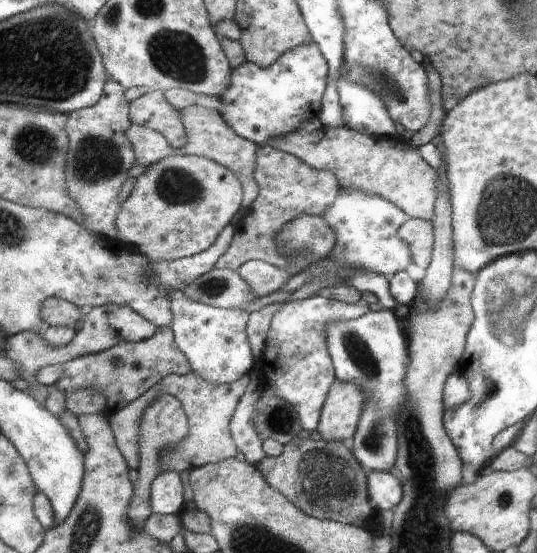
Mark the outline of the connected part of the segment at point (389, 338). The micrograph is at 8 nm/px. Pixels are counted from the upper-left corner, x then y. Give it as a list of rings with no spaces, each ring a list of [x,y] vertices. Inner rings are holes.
[[[368,311],[353,320],[335,320],[327,328],[327,350],[330,351],[331,358],[335,358],[334,376],[339,382],[353,382],[365,392],[365,404],[361,410],[361,418],[357,428],[355,428],[354,438],[349,441],[349,447],[355,456],[359,466],[365,466],[368,472],[388,472],[397,462],[397,448],[399,448],[399,434],[397,434],[397,424],[395,424],[395,414],[399,414],[401,404],[409,400],[407,390],[403,388],[403,378],[407,372],[407,342],[401,332],[401,326],[395,318],[394,311],[379,312]]]

